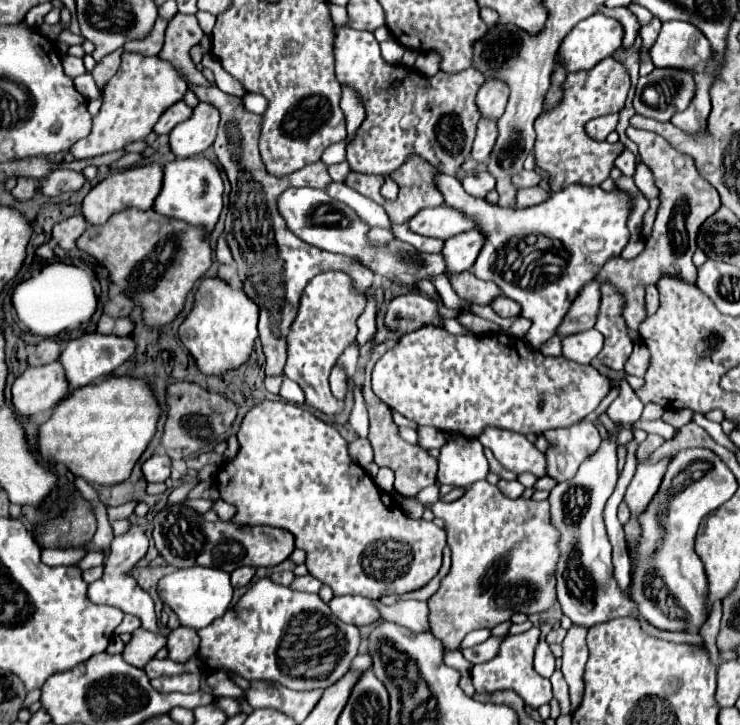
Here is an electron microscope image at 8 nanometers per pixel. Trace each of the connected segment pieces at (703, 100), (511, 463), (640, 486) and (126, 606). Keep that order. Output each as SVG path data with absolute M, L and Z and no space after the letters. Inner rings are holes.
M697 72L697 96L693 98L691 106L677 116L671 118L671 122L687 132L689 136L705 136L707 134L707 118L711 112L711 100L709 100L709 86L713 76L707 72Z
M485 428L479 442L489 448L509 472L531 472L537 478L545 476L545 454L539 452L525 436L501 428Z
M661 460L657 464L643 464L637 468L623 500L627 502L627 506L631 508L631 520L627 524L627 534L629 534L629 550L633 548L633 544L637 542L637 536L641 532L639 522L637 522L637 514L645 510L645 506L651 502L653 494L657 492L661 478L665 474L669 460Z
M131 526L131 530L123 536L117 536L113 538L111 542L111 552L109 552L109 558L105 560L105 568L103 568L103 576L99 580L95 580L93 584L89 584L89 598L95 602L95 604L109 604L109 606L117 606L119 610L123 610L125 614L133 614L137 618L141 618L143 622L143 628L160 633L165 637L171 633L172 629L168 627L159 627L157 624L157 617L154 609L154 601L151 596L137 584L137 580L129 574L137 562L147 554L147 536L143 532L141 526Z

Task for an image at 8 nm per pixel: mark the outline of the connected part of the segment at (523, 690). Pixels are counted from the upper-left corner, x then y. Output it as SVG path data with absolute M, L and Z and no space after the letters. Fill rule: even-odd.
M537 626L523 632L523 634L507 636L503 640L501 648L499 648L499 654L493 660L473 666L471 678L473 678L475 690L479 694L491 694L491 692L497 692L497 690L513 690L531 708L539 708L543 704L549 704L551 682L549 682L549 678L543 678L541 674L537 674L535 668L533 668L533 656L535 656L535 648L539 644L539 636L541 636L541 630Z

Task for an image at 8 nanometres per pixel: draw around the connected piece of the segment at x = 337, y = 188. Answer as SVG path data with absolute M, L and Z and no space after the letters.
M333 182L329 188L325 188L325 192L331 198L337 198L339 202L351 206L357 212L357 216L361 216L361 220L365 220L365 224L369 224L369 228L381 226L381 228L391 230L391 220L387 218L385 210L379 204L375 204L373 200L369 200L367 196L361 196L359 192L347 188L341 182Z

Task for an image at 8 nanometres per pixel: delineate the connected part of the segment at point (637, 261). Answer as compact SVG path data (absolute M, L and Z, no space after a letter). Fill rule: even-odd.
M627 128L627 136L637 142L639 146L639 156L641 162L649 166L655 178L655 186L659 188L659 210L657 218L653 224L653 230L645 238L645 248L639 256L633 260L625 260L621 256L615 256L601 268L597 274L599 284L611 284L619 290L623 296L623 318L629 328L637 330L641 324L645 304L645 288L651 284L657 284L661 276L679 276L679 280L685 280L687 284L695 284L697 280L697 268L691 260L691 256L697 250L697 230L699 226L717 212L721 206L719 192L697 172L693 160L681 152L677 152L665 138L661 138L655 132L649 130L637 130L637 128ZM679 162L679 166L677 166Z

